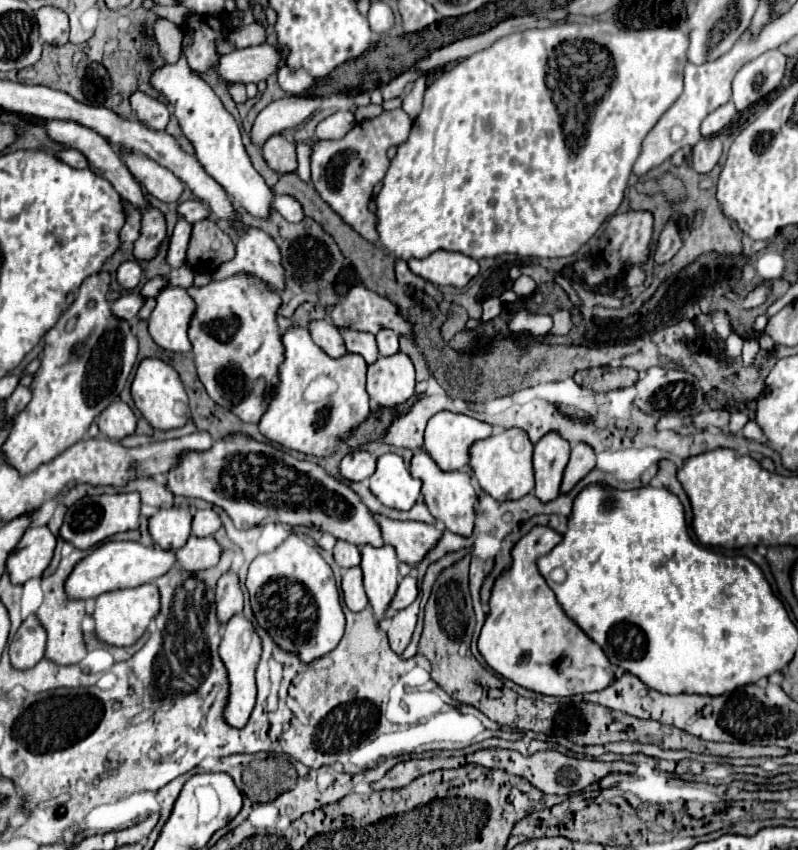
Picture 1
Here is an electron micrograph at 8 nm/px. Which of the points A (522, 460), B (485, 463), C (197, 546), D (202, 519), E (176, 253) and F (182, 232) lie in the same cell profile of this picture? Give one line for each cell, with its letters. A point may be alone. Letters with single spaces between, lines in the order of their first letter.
A B
C
D
E F

